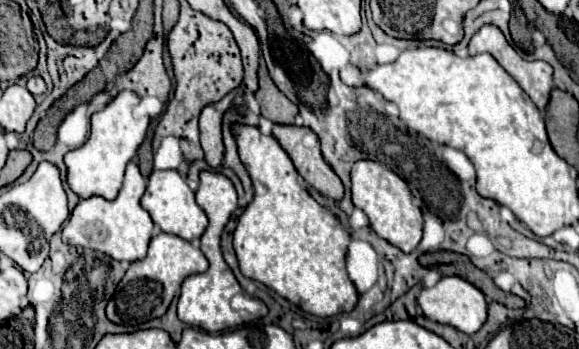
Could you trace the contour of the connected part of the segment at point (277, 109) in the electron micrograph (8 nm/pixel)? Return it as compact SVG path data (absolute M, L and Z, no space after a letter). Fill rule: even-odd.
M264 62L260 64L258 70L258 78L260 78L260 90L256 92L256 100L260 102L262 108L262 116L272 120L274 124L294 124L294 118L298 116L298 106L292 104L272 82L272 78L268 76L268 70L264 66Z

